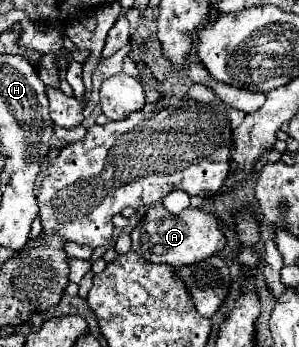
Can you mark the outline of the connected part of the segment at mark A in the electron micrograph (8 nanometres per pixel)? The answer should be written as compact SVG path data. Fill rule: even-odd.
M153 205L139 219L137 227L131 229L133 251L151 263L165 263L173 267L193 265L215 253L225 245L225 235L221 233L217 219L203 209L183 209L181 213L169 213L163 205Z

